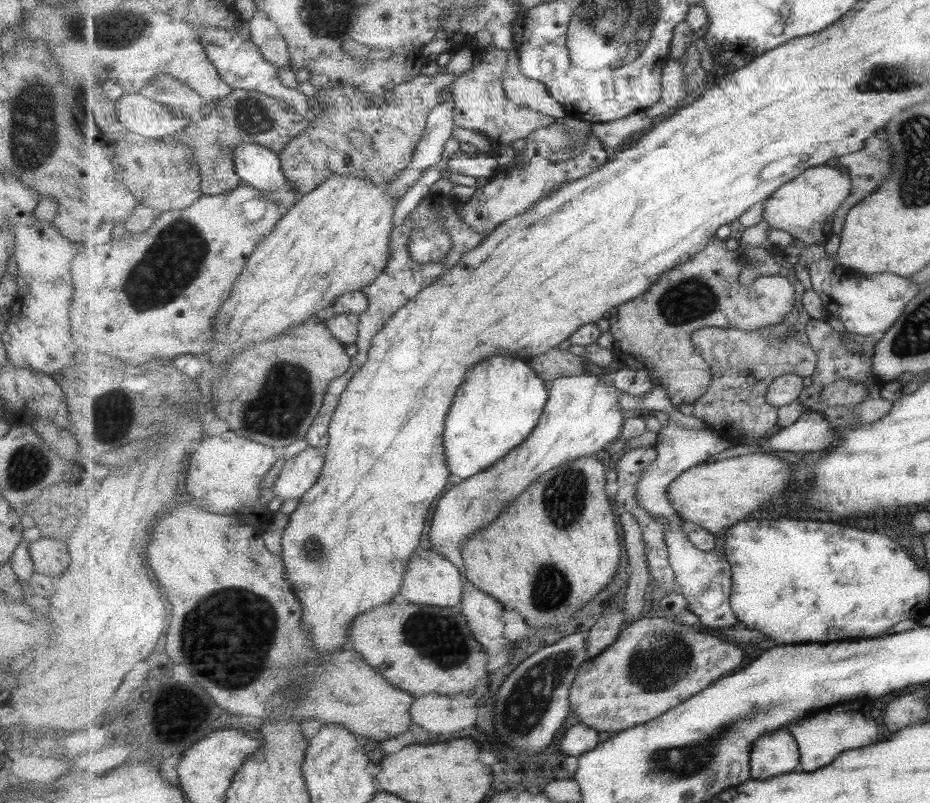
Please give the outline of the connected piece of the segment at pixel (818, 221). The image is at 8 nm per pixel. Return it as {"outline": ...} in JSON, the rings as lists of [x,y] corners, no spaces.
{"outline":[[[833,167],[807,169],[792,182],[785,184],[766,202],[764,220],[770,227],[790,232],[805,245],[825,244],[834,234],[835,212],[849,199],[851,178]]]}

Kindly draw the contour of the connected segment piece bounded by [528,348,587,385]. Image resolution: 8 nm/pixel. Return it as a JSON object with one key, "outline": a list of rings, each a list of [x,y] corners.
{"outline":[[[557,348],[546,354],[533,356],[528,361],[549,385],[558,377],[581,376],[587,372],[583,358],[573,354],[570,349],[561,351]]]}

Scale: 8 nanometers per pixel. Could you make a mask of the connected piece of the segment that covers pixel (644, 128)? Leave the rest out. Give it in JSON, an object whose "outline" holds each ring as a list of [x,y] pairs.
{"outline":[[[640,111],[619,121],[595,124],[594,135],[601,140],[609,160],[613,161],[622,151],[630,148],[629,144],[633,144],[637,134],[641,140],[645,132],[647,134],[651,131],[651,122],[651,117]]]}

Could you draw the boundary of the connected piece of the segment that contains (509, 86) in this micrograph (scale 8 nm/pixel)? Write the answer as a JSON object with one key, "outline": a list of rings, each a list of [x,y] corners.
{"outline":[[[514,49],[508,53],[509,62],[502,78],[507,98],[555,120],[565,119],[565,107],[550,95],[545,84],[523,74],[520,52]]]}

